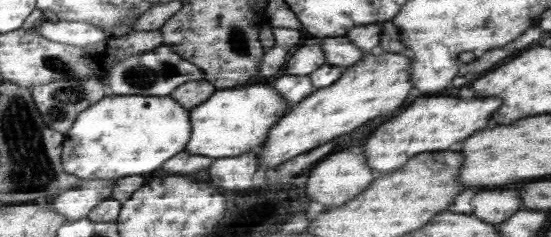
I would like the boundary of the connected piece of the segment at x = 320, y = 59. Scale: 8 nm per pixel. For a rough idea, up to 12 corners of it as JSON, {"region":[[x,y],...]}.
{"region":[[309,36],[285,73],[310,75],[324,65],[320,39]]}

